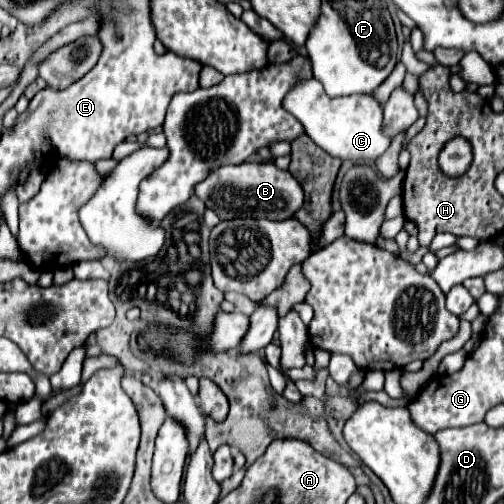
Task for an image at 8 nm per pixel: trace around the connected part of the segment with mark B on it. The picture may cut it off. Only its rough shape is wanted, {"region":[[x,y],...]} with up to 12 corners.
{"region":[[272,162],[214,170],[196,196],[220,220],[286,220],[302,186]]}

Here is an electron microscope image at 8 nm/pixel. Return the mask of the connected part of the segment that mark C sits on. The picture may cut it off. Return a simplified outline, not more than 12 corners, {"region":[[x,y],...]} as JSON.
{"region":[[314,78],[284,108],[330,156],[374,164],[392,144],[374,96]]}

